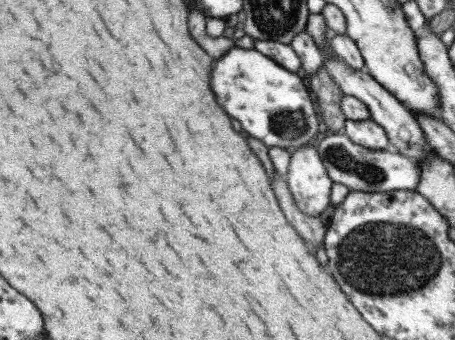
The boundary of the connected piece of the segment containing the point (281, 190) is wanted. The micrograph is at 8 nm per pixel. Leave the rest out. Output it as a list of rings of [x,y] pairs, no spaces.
[[[274,170],[271,185],[273,185],[273,193],[279,201],[279,207],[287,219],[287,223],[297,231],[297,235],[311,248],[313,251],[317,247],[321,247],[324,238],[325,227],[321,224],[318,215],[305,215],[297,208],[297,204],[293,202],[291,192],[287,189],[287,184]]]

